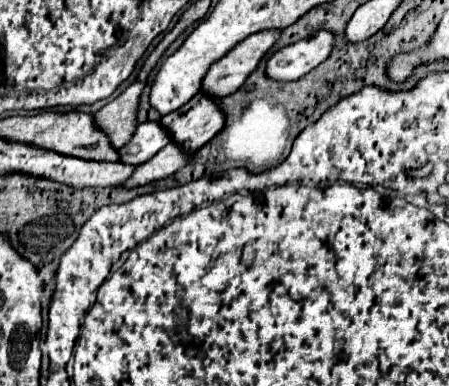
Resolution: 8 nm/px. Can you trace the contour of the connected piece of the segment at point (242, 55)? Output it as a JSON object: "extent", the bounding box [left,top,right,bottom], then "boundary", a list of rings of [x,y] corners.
{"extent":[202,32,280,98],"boundary":[[[258,32],[234,46],[226,56],[216,60],[202,78],[202,92],[206,96],[224,98],[244,84],[248,74],[258,66],[262,56],[278,40],[280,32]]]}

